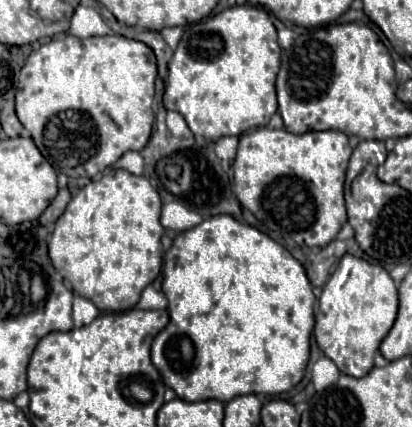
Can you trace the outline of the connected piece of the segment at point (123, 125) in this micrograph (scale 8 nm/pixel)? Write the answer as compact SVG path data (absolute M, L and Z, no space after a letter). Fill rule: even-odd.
M66 35L44 43L28 55L16 86L16 115L30 131L38 151L58 173L68 177L94 177L112 167L122 153L140 151L148 143L154 123L152 101L156 75L156 57L152 49L140 41L122 35L88 39Z

